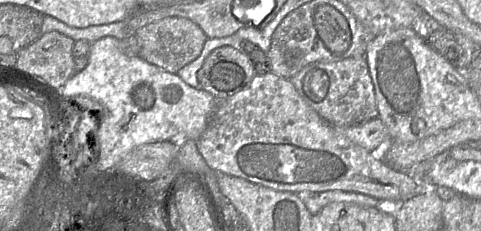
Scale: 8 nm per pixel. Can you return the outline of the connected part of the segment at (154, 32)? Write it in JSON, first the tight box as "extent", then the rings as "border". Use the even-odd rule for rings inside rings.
{"extent":[135,17,208,74],"border":[[[166,17],[149,23],[136,30],[135,35],[138,40],[139,56],[151,64],[175,74],[199,57],[204,43],[208,39],[197,24],[183,17]]]}

